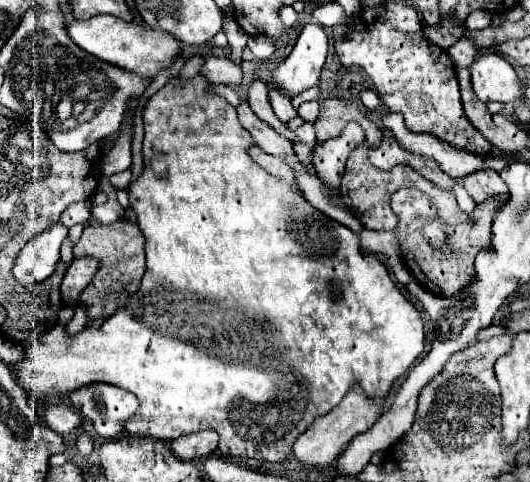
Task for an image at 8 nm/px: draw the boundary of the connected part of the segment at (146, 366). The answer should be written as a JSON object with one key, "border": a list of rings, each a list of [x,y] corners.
{"border":[[[196,75],[186,83],[170,79],[144,107],[144,171],[130,185],[130,205],[136,211],[138,227],[146,237],[146,273],[138,295],[130,299],[128,307],[118,309],[110,319],[106,319],[100,329],[86,327],[78,335],[68,335],[64,325],[54,325],[50,331],[28,339],[24,343],[26,357],[18,363],[18,377],[24,389],[36,399],[54,397],[56,393],[70,393],[96,381],[112,383],[120,389],[132,391],[140,399],[140,409],[126,423],[126,431],[132,435],[174,441],[180,435],[214,429],[220,435],[220,451],[224,455],[242,455],[258,461],[284,461],[290,455],[298,435],[304,433],[316,417],[332,411],[356,383],[368,397],[386,399],[392,385],[424,351],[424,325],[420,313],[394,285],[386,267],[376,257],[360,249],[358,235],[354,231],[316,211],[298,189],[294,191],[288,183],[268,175],[250,159],[248,147],[254,143],[252,135],[248,135],[248,131],[238,123],[236,109],[230,103],[220,97],[204,97],[206,87],[208,81],[202,75]]]}

